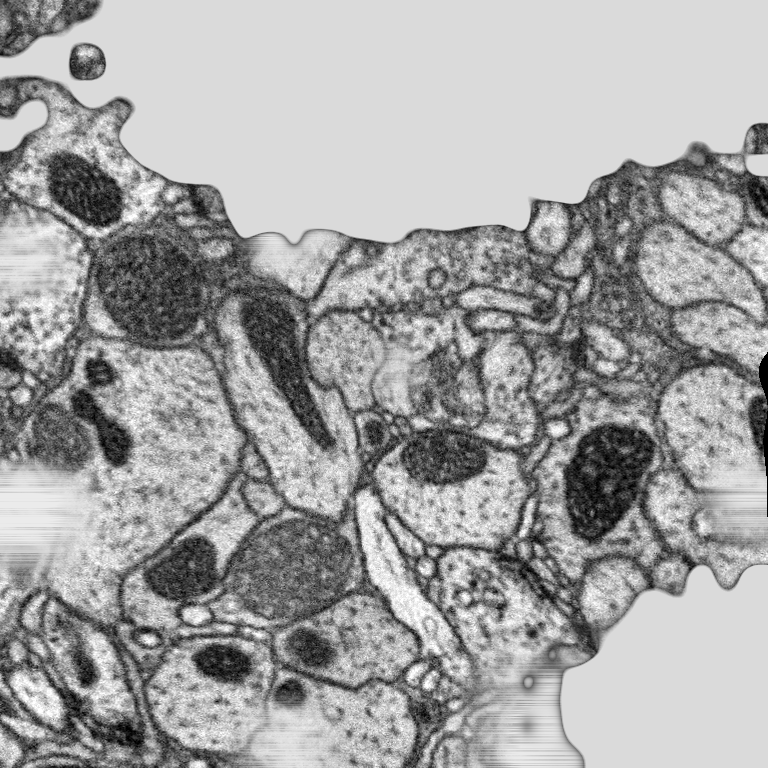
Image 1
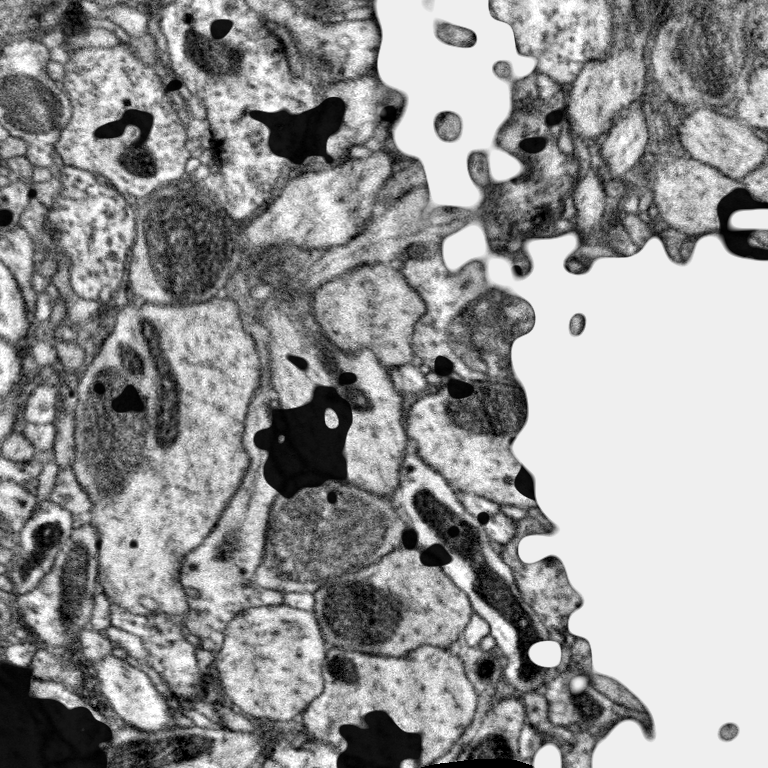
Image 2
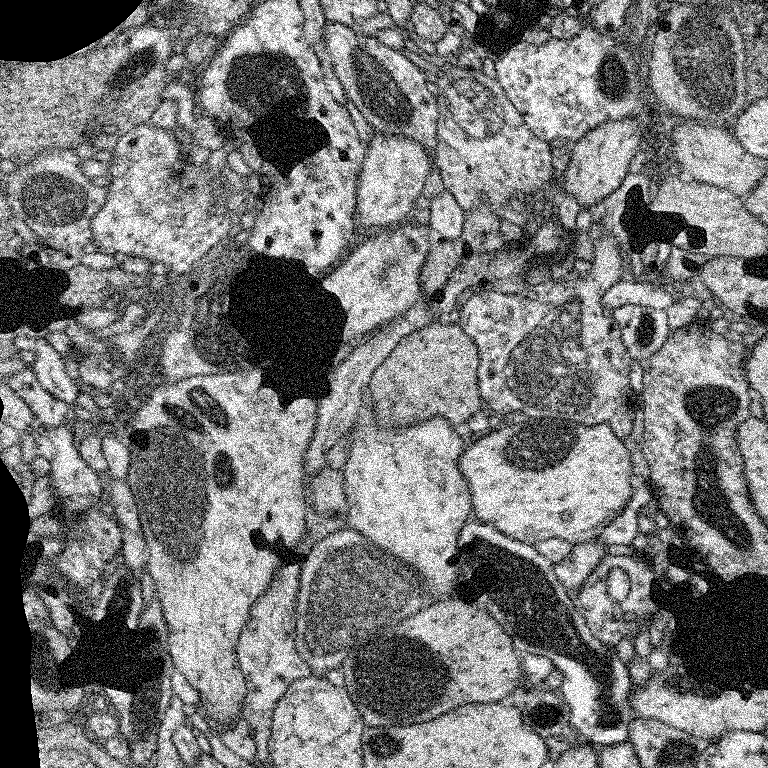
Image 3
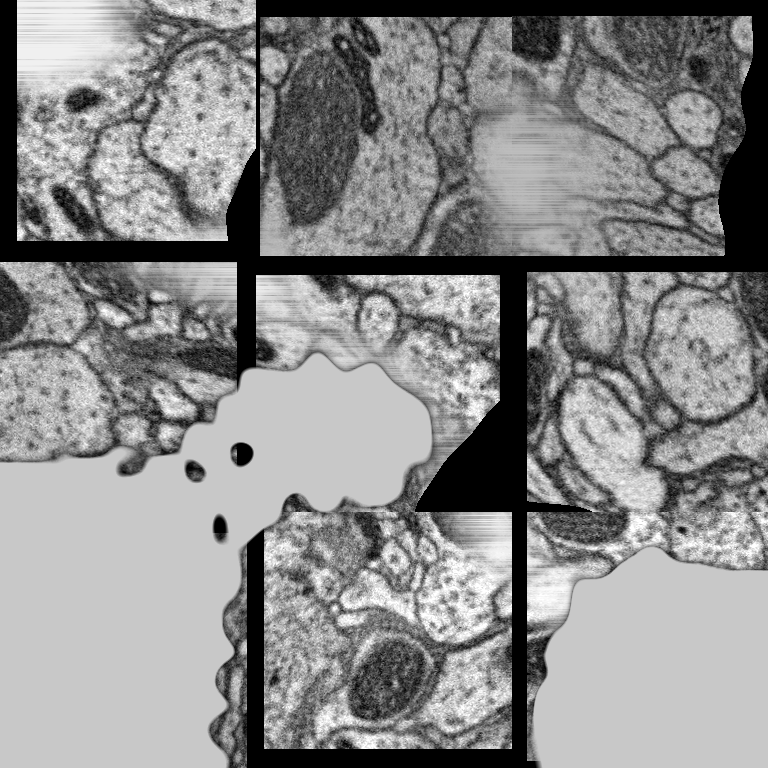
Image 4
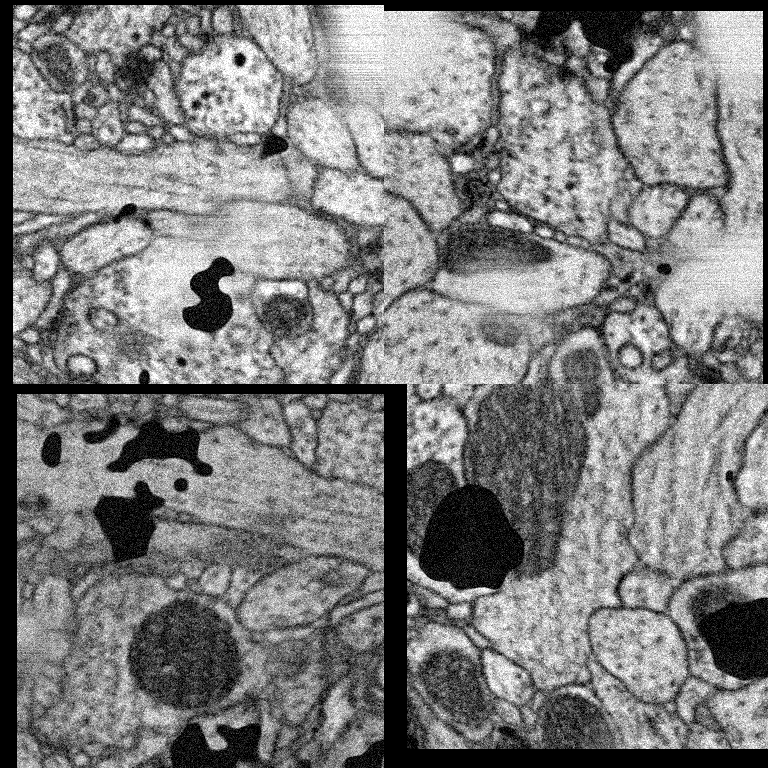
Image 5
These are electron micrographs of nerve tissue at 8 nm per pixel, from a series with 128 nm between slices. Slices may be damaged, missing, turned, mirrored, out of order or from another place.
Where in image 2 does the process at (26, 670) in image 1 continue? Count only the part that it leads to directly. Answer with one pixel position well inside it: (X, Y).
(130, 691)

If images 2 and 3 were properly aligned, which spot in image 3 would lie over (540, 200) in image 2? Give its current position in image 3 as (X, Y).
(566, 245)

